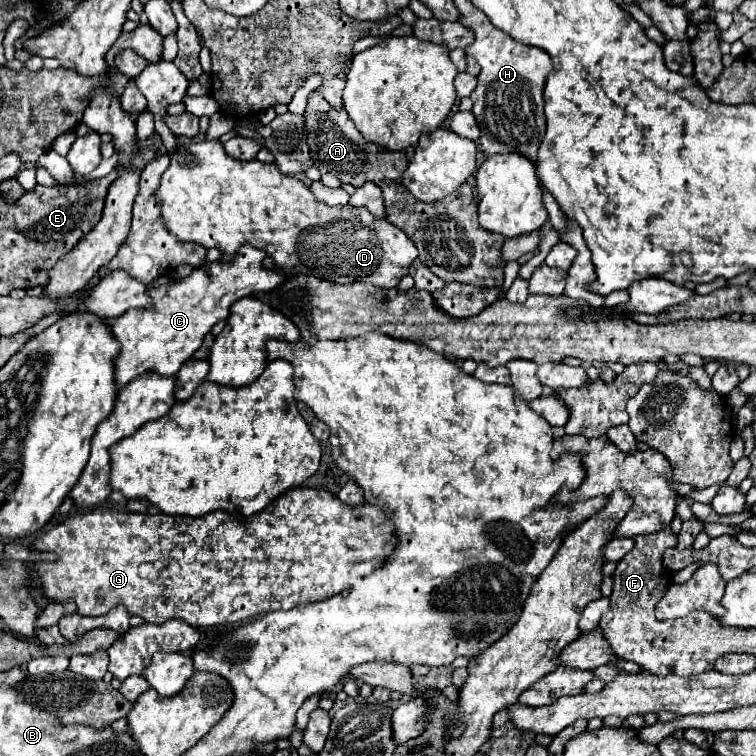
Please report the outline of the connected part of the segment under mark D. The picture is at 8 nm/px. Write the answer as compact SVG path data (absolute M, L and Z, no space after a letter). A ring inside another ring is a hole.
M220 140L180 144L168 158L170 166L162 174L160 188L156 190L164 226L182 242L220 248L224 252L222 260L228 260L242 244L250 244L264 250L268 256L276 256L276 266L284 268L286 276L302 272L336 284L370 282L376 288L396 288L400 278L408 274L410 264L418 258L412 240L386 218L374 218L368 210L350 204L328 206L316 202L314 194L298 178L282 174L274 164L262 164L258 160L240 162L226 154Z

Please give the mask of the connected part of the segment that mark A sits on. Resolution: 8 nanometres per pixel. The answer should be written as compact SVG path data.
M312 92L308 98L308 106L304 112L306 126L308 126L308 138L312 146L312 158L316 162L316 168L322 174L336 174L344 184L362 186L364 182L382 184L384 180L402 182L402 176L408 168L406 154L384 154L384 150L376 150L370 142L364 142L364 136L356 130L354 122L344 110L334 110L322 94Z

